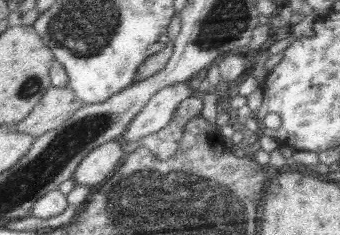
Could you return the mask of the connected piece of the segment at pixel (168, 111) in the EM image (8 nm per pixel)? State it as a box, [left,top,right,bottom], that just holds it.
[119,83,192,144]

